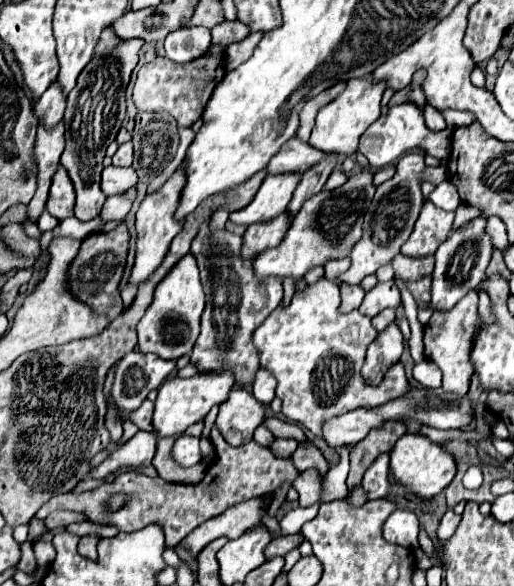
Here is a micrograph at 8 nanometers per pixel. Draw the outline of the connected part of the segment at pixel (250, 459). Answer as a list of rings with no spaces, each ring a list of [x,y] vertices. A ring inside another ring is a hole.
[[[214,427],[210,433],[212,445],[216,445],[216,461],[206,469],[206,475],[200,483],[196,485],[184,485],[184,483],[170,483],[160,477],[152,479],[142,473],[122,473],[110,483],[102,483],[98,489],[86,491],[86,493],[60,493],[54,495],[38,513],[38,519],[48,517],[56,509],[72,509],[72,511],[82,511],[88,515],[88,521],[92,523],[102,523],[102,525],[114,525],[120,531],[138,531],[146,527],[148,523],[160,523],[164,527],[166,535],[166,545],[174,547],[178,545],[194,527],[200,523],[216,517],[218,513],[224,513],[228,507],[246,501],[256,495],[272,493],[276,491],[282,483],[292,485],[294,479],[300,475],[300,471],[294,467],[292,459],[278,459],[268,447],[262,447],[254,441],[242,445],[242,447],[230,447],[220,431]],[[114,495],[126,495],[130,497],[124,507],[120,509],[110,509],[110,499]]]

